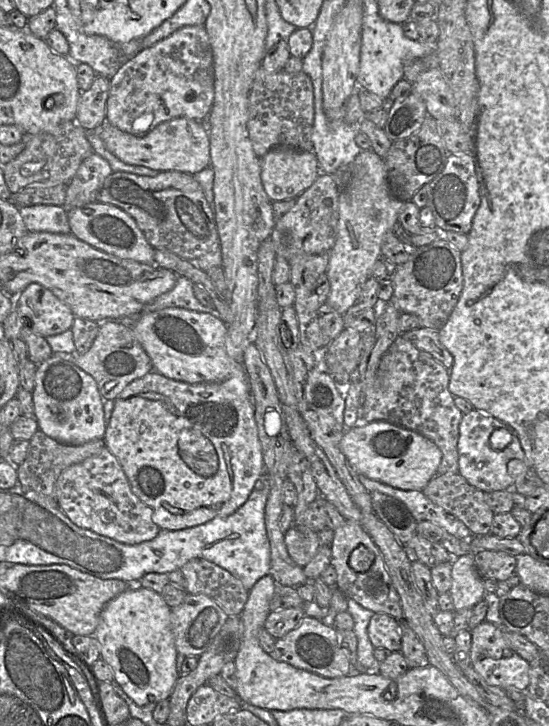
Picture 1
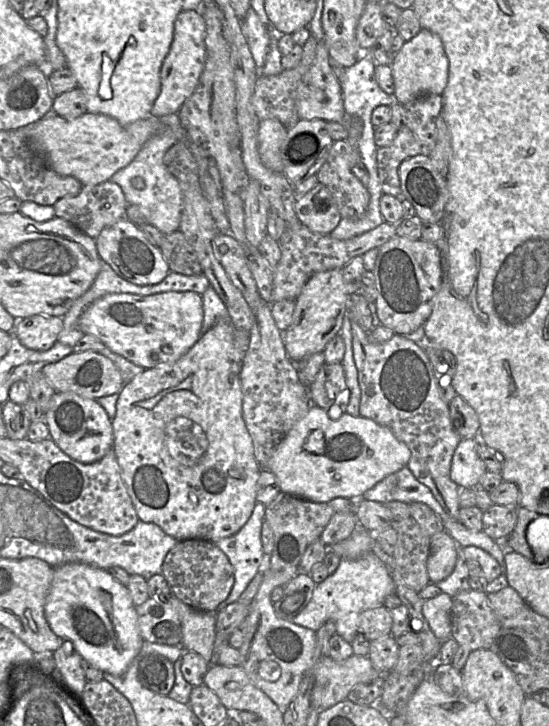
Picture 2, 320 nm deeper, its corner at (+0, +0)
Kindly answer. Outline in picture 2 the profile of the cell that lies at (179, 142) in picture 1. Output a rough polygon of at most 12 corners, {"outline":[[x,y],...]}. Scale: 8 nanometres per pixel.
{"outline":[[86,112],[19,129],[56,173],[108,181],[166,128]]}

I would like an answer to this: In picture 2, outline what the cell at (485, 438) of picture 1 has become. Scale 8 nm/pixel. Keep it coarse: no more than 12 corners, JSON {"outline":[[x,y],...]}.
{"outline":[[462,439],[450,477],[459,487],[480,486],[487,471],[478,439]]}

